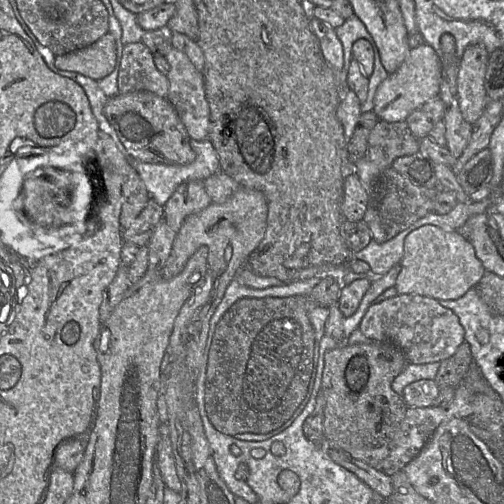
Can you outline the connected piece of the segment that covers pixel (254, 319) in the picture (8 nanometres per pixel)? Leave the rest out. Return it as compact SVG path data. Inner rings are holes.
M326 277L323 278L309 294L295 295L284 298L242 298L235 302L224 313L224 315L216 325L212 342L209 348L204 391L205 411L210 422L213 424L217 431L228 436L235 436L237 434L243 433L252 433L261 435L271 434L272 437L288 428L300 415L311 397L313 385L316 378L316 371L314 369L315 332L309 319L309 312L314 307L330 307L333 304L337 304L341 289L342 282L340 278Z

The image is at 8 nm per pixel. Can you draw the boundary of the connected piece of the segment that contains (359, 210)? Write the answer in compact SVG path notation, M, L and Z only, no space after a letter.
M357 173L344 179L341 212L343 219L362 221L368 208L369 195L364 189Z

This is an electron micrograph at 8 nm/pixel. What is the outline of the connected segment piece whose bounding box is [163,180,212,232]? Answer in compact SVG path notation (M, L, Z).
M204 181L184 182L163 206L163 220L173 231L178 232L187 217L200 212L211 203Z

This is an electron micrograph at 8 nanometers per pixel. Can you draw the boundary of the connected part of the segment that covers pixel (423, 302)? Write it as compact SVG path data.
M399 294L373 303L367 309L358 328L367 338L375 342L390 342L398 347L405 355L408 363L427 364L441 362L455 354L458 347L464 342L464 328L457 315L431 297L418 294Z

